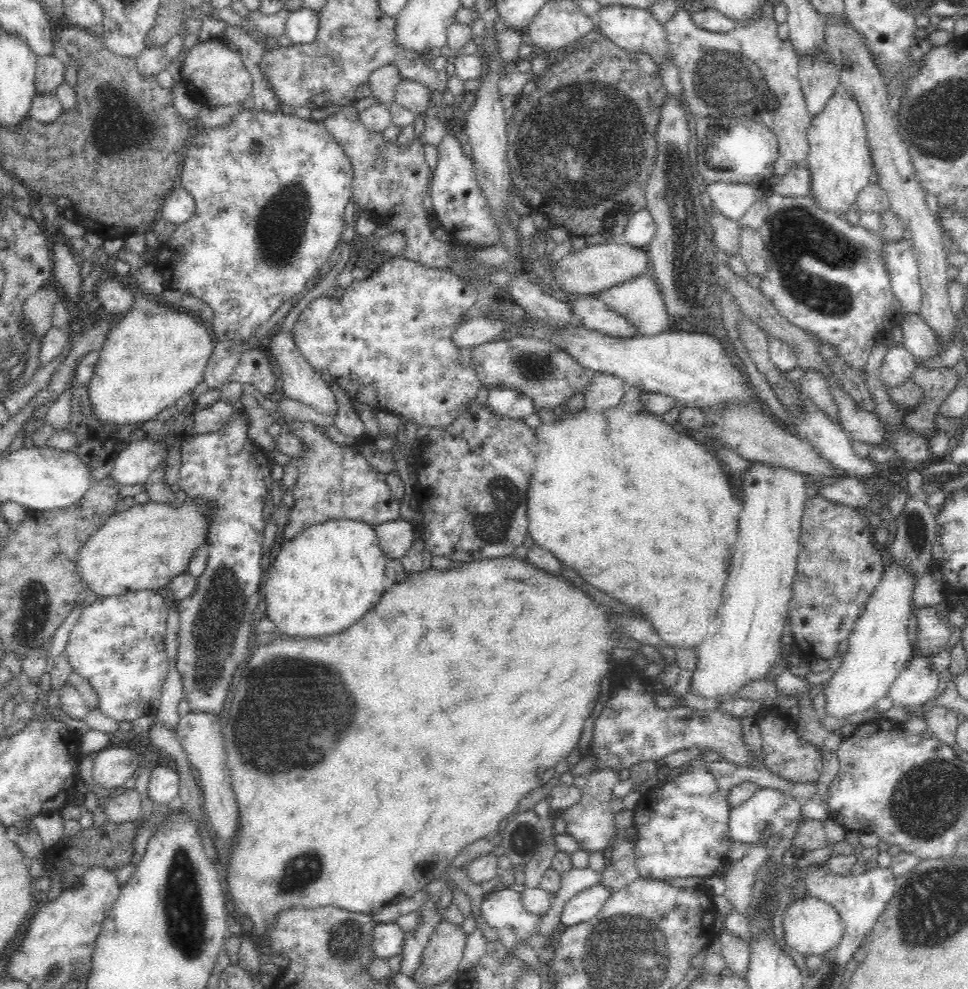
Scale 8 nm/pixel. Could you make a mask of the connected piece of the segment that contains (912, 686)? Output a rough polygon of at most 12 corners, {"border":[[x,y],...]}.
{"border":[[914,655],[890,684],[896,706],[919,711],[934,699],[938,673]]}

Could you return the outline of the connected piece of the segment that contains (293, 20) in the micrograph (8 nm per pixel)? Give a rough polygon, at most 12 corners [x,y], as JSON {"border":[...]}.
{"border":[[301,6],[284,21],[294,44],[313,41],[318,32],[315,10]]}

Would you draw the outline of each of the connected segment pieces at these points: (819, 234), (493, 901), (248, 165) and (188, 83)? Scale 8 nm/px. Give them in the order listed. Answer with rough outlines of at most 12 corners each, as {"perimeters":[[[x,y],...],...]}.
{"perimeters":[[[768,198],[760,293],[856,373],[904,309],[881,232]],[[520,890],[488,894],[481,914],[510,952],[536,931]],[[252,107],[187,142],[164,287],[253,338],[344,232],[350,157]],[[218,38],[196,43],[181,64],[188,93],[234,105],[252,90],[242,57]]]}

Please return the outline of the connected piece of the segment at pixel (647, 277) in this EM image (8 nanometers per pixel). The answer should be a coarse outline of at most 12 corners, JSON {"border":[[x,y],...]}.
{"border":[[646,272],[590,294],[630,319],[638,335],[671,330],[664,301]]}

